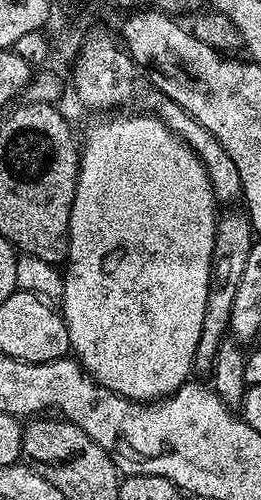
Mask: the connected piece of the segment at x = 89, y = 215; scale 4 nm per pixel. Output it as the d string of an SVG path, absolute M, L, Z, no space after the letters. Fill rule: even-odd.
M115 112L112 118L103 118L95 122L81 134L81 153L79 155L79 179L75 185L75 199L69 220L69 244L63 275L63 297L61 313L71 341L71 354L80 366L94 378L100 386L129 398L132 402L158 402L167 398L184 382L192 377L191 370L195 366L197 340L201 340L201 324L205 320L205 300L209 300L209 276L211 275L211 257L213 256L213 240L217 221L217 199L215 190L203 162L189 148L184 138L174 134L160 118L150 113L127 114L131 112Z

